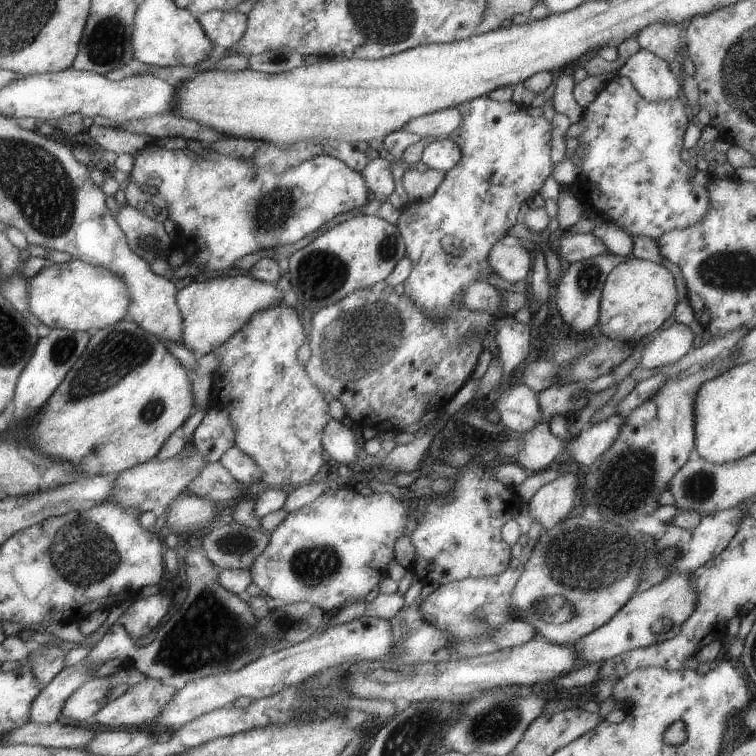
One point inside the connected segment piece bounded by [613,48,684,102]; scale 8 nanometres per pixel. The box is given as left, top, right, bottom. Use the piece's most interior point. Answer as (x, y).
(652, 77)

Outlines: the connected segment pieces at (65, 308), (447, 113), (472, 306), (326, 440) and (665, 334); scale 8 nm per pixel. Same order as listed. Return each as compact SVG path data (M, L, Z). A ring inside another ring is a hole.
M71 259L62 264L54 263L30 278L27 286L30 312L51 329L84 332L98 330L129 316L130 292L124 280L106 268L92 266L84 260Z
M457 107L447 108L410 120L404 130L414 132L422 139L438 139L449 136L462 124L462 112Z
M483 280L470 284L462 292L462 302L464 302L466 309L490 312L495 319L502 318L500 316L506 313L502 310L502 300L504 300L502 291Z
M331 418L322 432L322 446L328 452L329 457L348 468L354 467L358 454L365 448L365 441L360 446L357 442L357 430L355 426L347 427L342 421Z
M674 323L666 330L657 330L645 341L641 342L642 357L641 368L660 368L674 364L694 350L693 344L696 334L689 326L683 323Z

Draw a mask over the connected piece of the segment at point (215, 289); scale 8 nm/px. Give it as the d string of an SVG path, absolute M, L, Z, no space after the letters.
M220 276L208 282L192 282L180 289L176 295L178 308L184 320L184 346L205 355L213 352L234 334L240 332L252 314L281 306L284 292L275 284L256 280L253 276Z

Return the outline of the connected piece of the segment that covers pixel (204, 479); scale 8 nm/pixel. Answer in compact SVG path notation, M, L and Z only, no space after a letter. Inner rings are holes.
M218 460L204 466L204 470L188 484L185 490L210 500L218 502L234 500L237 503L246 496L247 488L246 485L238 482Z

